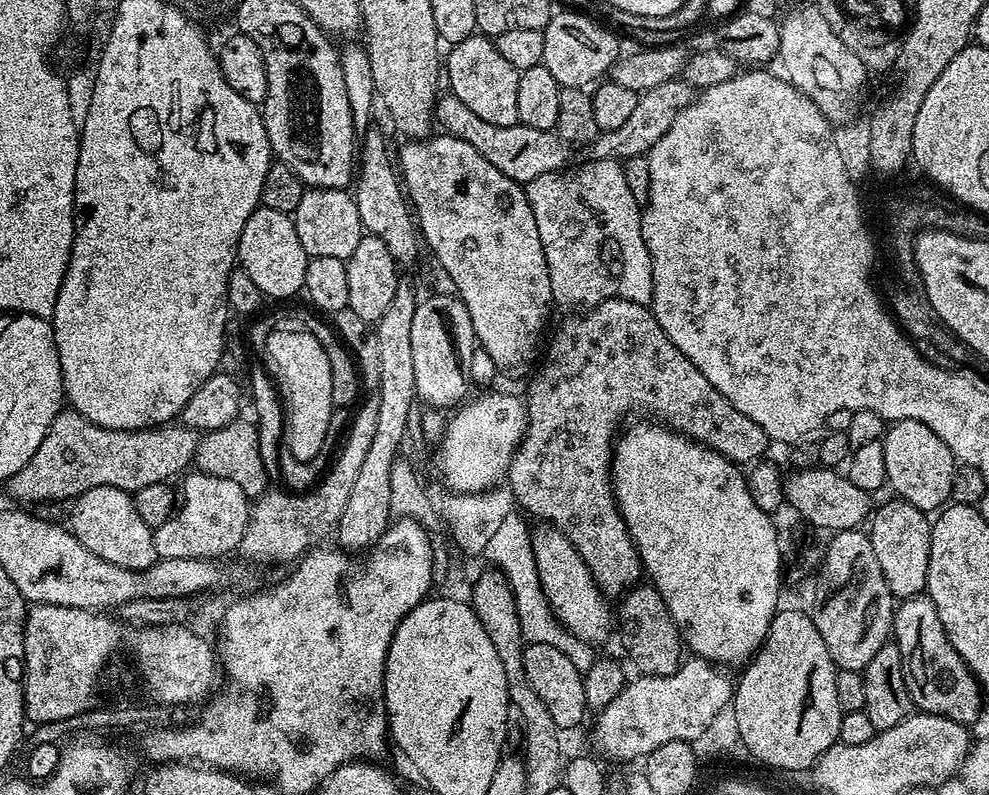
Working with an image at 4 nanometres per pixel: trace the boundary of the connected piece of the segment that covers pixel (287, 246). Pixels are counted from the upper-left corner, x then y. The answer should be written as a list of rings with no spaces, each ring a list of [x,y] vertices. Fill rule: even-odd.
[[[261,206],[246,218],[246,226],[242,226],[242,238],[236,251],[239,271],[250,274],[250,278],[258,285],[258,290],[266,298],[288,302],[291,296],[301,295],[306,282],[306,266],[310,257],[302,250],[302,242],[298,242],[298,230],[294,230],[291,215],[284,209],[272,209]]]

